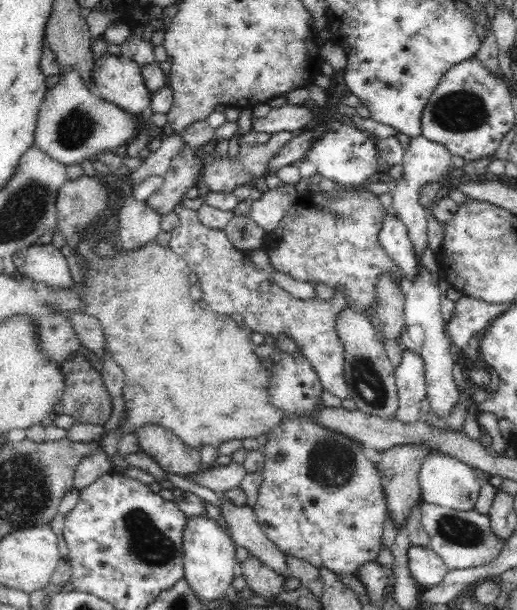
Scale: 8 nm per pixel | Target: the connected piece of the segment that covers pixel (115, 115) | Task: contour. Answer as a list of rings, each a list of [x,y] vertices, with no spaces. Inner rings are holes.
[[[69,68],[41,100],[35,126],[35,146],[47,152],[51,160],[65,166],[87,166],[103,152],[123,152],[123,148],[129,146],[141,130],[147,130],[147,122],[139,122],[137,114],[121,110],[119,106],[99,98],[97,92],[85,84],[81,74],[75,68]]]

